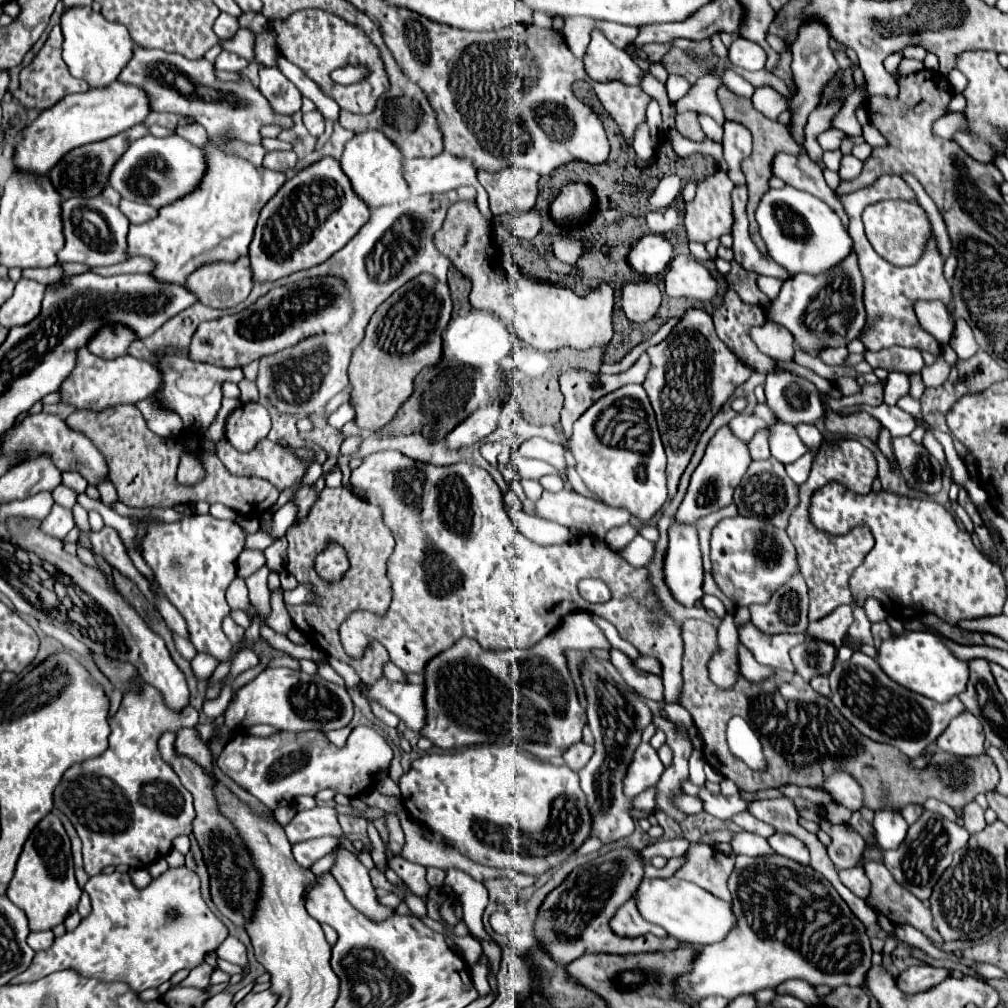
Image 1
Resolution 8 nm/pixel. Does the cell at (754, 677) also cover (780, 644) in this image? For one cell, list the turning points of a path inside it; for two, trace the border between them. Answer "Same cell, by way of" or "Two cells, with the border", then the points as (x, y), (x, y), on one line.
Two cells, with the border (740, 644), (748, 647), (748, 650), (751, 650), (751, 653), (753, 653), (759, 663), (769, 664), (771, 667), (776, 668), (776, 670)

